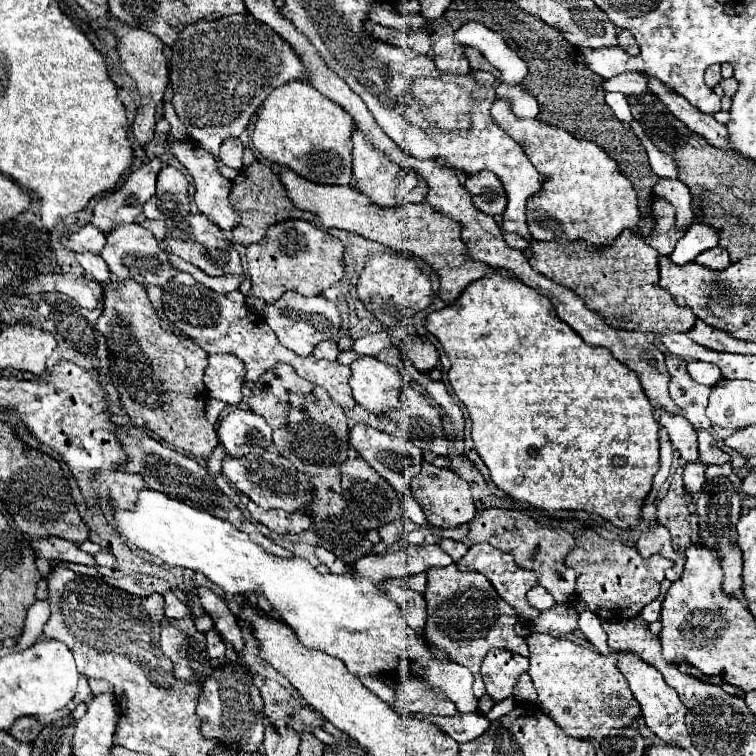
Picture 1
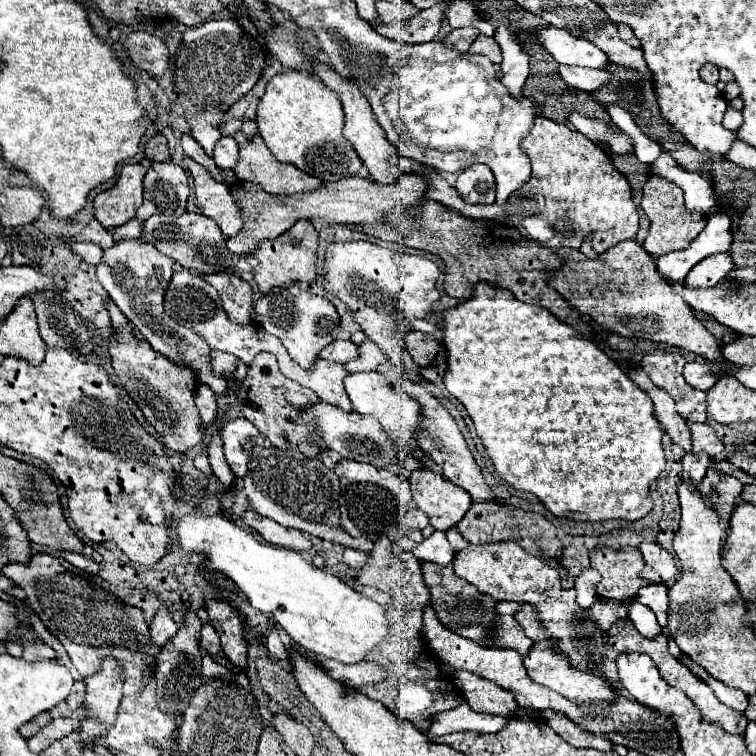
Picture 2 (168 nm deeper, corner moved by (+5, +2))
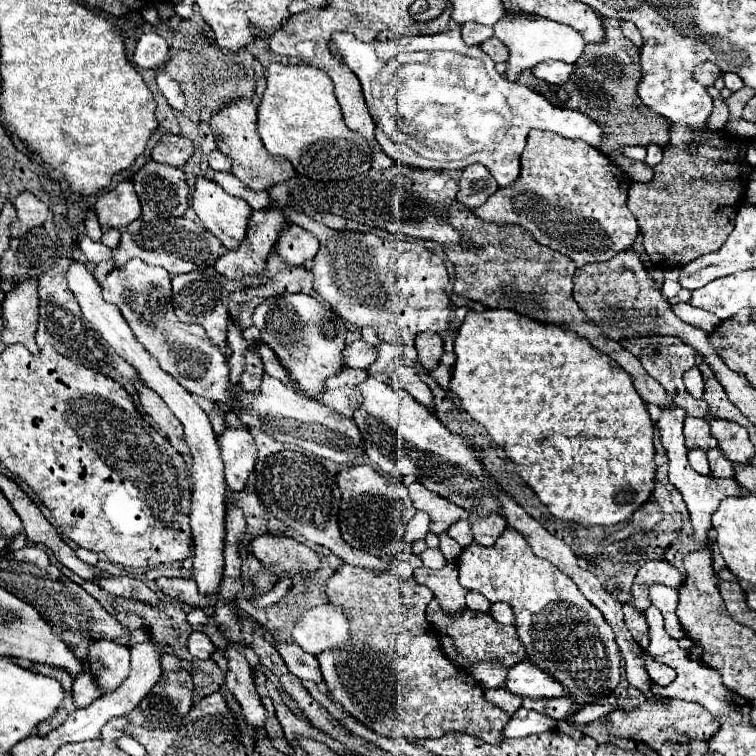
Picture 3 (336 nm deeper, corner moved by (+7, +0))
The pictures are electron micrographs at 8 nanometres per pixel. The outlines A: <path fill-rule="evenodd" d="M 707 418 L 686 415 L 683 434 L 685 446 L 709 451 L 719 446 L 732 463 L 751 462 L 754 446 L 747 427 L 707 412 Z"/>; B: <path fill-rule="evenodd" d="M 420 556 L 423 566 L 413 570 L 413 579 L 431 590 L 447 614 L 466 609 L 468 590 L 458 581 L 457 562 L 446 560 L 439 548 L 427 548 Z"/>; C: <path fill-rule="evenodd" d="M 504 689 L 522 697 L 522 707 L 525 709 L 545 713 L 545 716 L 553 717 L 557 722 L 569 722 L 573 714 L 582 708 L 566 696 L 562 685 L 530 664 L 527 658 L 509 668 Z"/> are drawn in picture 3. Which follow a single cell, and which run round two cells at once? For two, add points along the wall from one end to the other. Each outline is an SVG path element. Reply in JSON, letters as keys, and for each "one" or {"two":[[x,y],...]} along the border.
{"A":{"two":[[707,417],[710,434],[717,441],[718,445]]},"B":{"two":[[448,561],[443,567],[438,569],[423,566]]},"C":{"two":[[565,696],[539,699],[522,698]]}}

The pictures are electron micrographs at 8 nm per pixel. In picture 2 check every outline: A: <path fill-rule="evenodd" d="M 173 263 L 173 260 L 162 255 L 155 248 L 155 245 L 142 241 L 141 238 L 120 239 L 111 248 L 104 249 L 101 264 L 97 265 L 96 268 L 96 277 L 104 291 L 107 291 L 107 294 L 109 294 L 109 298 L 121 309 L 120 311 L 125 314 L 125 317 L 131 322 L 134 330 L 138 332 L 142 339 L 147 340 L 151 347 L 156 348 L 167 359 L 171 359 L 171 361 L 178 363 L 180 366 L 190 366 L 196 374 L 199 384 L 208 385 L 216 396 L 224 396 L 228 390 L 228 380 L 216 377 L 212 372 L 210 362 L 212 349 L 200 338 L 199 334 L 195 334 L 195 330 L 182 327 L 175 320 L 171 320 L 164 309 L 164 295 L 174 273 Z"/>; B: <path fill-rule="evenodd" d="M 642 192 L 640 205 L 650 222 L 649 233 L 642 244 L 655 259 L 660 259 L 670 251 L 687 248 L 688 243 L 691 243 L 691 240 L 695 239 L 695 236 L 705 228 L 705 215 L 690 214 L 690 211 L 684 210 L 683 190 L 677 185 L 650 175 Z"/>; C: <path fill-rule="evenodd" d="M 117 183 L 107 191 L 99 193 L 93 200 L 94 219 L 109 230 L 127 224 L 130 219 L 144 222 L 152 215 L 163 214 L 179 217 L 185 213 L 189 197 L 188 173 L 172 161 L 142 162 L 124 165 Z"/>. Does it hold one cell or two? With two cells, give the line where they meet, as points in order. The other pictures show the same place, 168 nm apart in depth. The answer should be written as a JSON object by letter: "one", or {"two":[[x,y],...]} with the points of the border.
{"A":"one","B":"one","C":{"two":[[149,163],[143,178],[143,199],[135,209],[136,217]]}}

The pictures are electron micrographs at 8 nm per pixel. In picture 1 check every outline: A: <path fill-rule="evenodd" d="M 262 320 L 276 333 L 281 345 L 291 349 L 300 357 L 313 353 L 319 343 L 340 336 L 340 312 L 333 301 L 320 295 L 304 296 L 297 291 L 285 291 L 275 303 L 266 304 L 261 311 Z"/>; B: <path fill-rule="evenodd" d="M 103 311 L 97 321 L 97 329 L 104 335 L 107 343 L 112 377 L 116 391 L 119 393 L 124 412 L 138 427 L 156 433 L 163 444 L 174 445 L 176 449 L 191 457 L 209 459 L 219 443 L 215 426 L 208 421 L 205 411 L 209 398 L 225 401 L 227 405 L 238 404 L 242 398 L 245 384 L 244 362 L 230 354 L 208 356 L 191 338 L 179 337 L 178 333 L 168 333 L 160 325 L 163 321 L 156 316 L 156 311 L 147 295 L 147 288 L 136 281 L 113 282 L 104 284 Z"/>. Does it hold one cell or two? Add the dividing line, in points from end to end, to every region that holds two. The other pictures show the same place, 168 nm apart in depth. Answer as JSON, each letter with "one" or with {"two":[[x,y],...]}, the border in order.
{"A":"one","B":{"two":[[209,356],[202,377],[209,397]]}}

